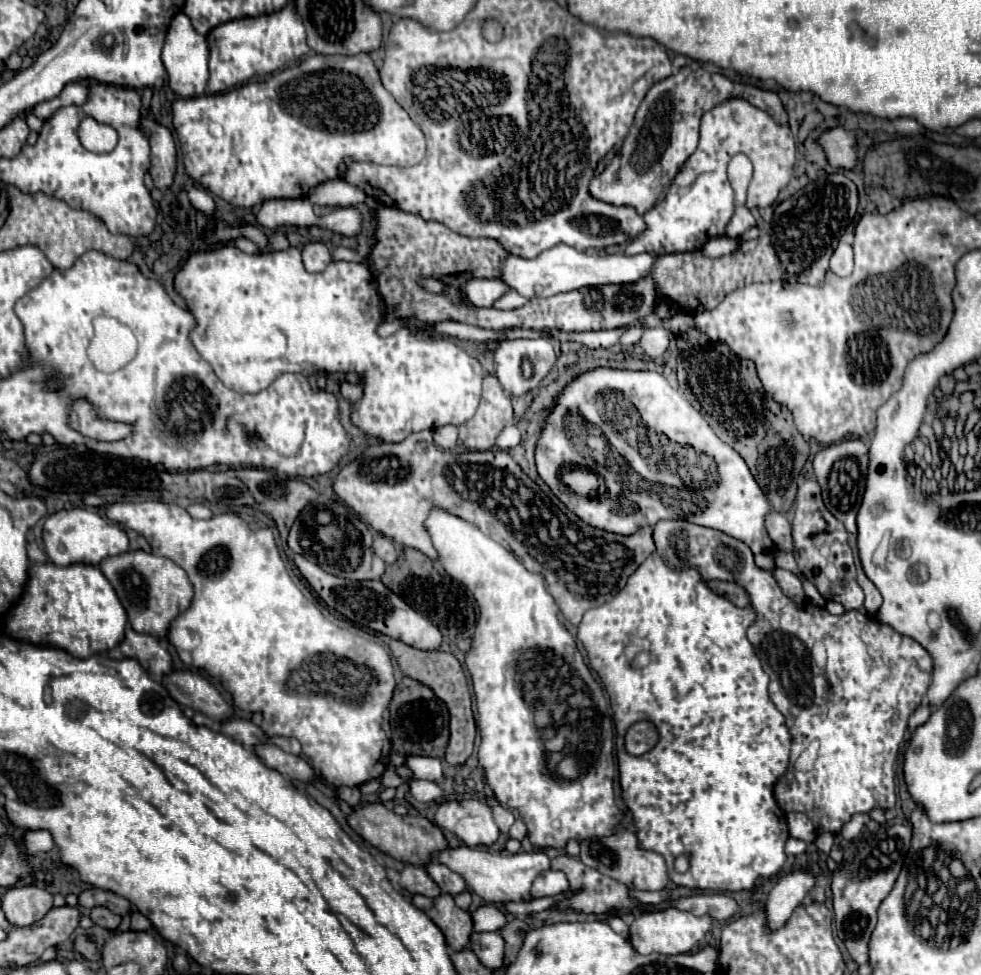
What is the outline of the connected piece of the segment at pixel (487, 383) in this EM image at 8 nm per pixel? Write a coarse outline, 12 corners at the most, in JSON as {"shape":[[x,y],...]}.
{"shape":[[497,377],[483,381],[477,413],[459,427],[469,451],[489,451],[513,421]]}

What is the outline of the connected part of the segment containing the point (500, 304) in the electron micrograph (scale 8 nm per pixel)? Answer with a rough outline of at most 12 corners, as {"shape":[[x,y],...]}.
{"shape":[[511,291],[493,307],[497,309],[517,309],[529,301],[517,291]]}

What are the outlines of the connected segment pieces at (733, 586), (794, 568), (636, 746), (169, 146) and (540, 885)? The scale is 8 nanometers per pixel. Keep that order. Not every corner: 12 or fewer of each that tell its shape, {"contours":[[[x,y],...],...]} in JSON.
{"contours":[[[709,581],[715,593],[737,607],[749,605],[747,591],[729,581]],[[792,553],[775,558],[775,567],[803,576]],[[639,721],[629,727],[625,747],[643,755],[657,743],[653,723]],[[141,119],[151,143],[151,177],[157,189],[175,179],[175,143],[167,127]],[[543,871],[531,897],[553,897],[569,887],[561,871]]]}

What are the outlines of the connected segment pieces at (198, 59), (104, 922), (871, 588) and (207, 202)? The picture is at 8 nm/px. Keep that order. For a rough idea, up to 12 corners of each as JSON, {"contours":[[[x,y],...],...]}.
{"contours":[[[185,13],[169,25],[163,63],[179,97],[209,81],[209,47]],[[93,907],[91,919],[95,925],[119,929],[121,915],[105,907]],[[857,569],[857,583],[865,593],[865,611],[875,615],[881,607],[881,593]],[[203,187],[189,189],[189,201],[195,209],[215,211],[215,203]]]}

